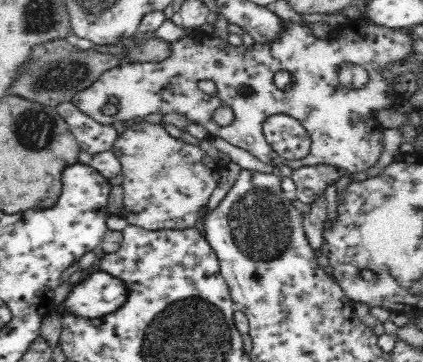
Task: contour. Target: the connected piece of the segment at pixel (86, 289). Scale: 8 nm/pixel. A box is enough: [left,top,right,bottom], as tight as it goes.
[54,269,128,320]

